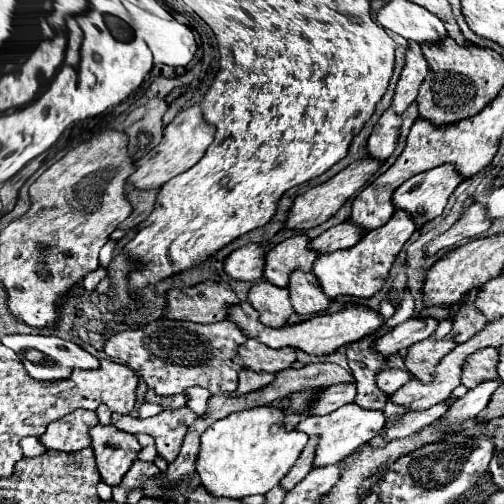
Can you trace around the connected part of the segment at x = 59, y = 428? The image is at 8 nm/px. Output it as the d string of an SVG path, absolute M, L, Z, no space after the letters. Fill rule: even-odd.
M73 411L73 415L65 415L65 419L53 421L45 435L41 435L41 443L53 451L75 453L89 447L89 429L97 425L95 411Z

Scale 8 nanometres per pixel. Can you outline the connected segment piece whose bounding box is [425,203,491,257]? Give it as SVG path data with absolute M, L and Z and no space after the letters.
M473 203L465 209L465 213L461 215L459 221L455 221L445 233L441 233L439 237L435 237L433 241L427 243L425 257L435 255L439 249L445 249L445 247L449 249L455 243L459 243L461 239L475 239L489 227L491 227L491 223L485 219L485 207L481 207L479 203Z

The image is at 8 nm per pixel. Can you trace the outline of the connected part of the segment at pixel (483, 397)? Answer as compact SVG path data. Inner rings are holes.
M491 379L491 381L483 381L477 387L469 389L461 399L455 399L453 407L443 415L443 419L449 421L449 423L459 423L461 425L461 423L469 421L471 417L477 417L479 411L483 407L487 407L493 391L499 385L501 385L499 379Z

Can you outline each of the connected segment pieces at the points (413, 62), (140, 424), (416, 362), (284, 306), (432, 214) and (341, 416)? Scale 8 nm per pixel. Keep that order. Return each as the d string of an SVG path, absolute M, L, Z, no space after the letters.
M409 43L409 49L405 51L405 67L401 71L401 77L397 81L395 97L393 97L393 109L401 115L417 97L419 85L427 77L427 61L423 53L419 51L417 43Z
M181 407L181 409L165 409L163 413L149 419L135 419L131 415L113 413L111 425L125 433L135 433L135 431L149 433L155 439L157 453L161 453L165 461L175 461L183 437L187 435L195 419L199 419L197 413L193 413L189 407Z
M435 337L417 341L409 347L409 351L405 355L405 367L417 379L433 379L433 367L449 351L453 351L455 345L457 343L453 339L435 339Z
M259 281L249 291L249 303L259 311L261 323L267 327L285 327L295 311L289 301L289 291L275 287L267 281Z
M439 165L419 173L399 185L393 193L397 209L405 209L417 223L427 223L439 217L455 187L463 181L453 165Z
M349 403L349 405L339 407L337 411L333 411L329 415L309 415L295 429L303 431L307 435L317 435L319 437L319 443L315 447L313 467L327 467L327 465L339 463L339 459L345 459L357 447L371 441L381 431L383 421L385 421L385 415L381 411L365 411L359 405Z

